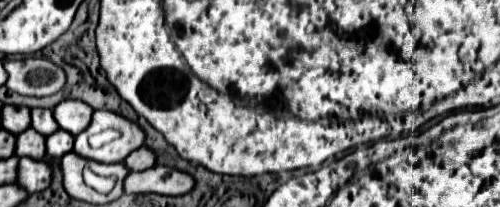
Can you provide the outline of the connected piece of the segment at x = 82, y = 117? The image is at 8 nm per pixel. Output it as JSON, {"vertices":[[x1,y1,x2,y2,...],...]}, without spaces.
{"vertices":[[62,100,56,108,54,108,54,118,60,124,62,130,70,132,72,136,80,134,82,130,86,130,86,126,92,120,92,108,86,102,80,100]]}

